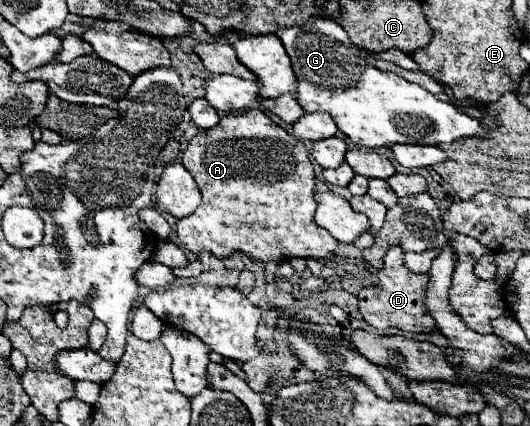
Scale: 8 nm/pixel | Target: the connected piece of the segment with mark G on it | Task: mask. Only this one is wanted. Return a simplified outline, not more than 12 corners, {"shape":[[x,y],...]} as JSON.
{"shape":[[333,21],[281,29],[299,105],[361,147],[491,133],[357,59]]}

